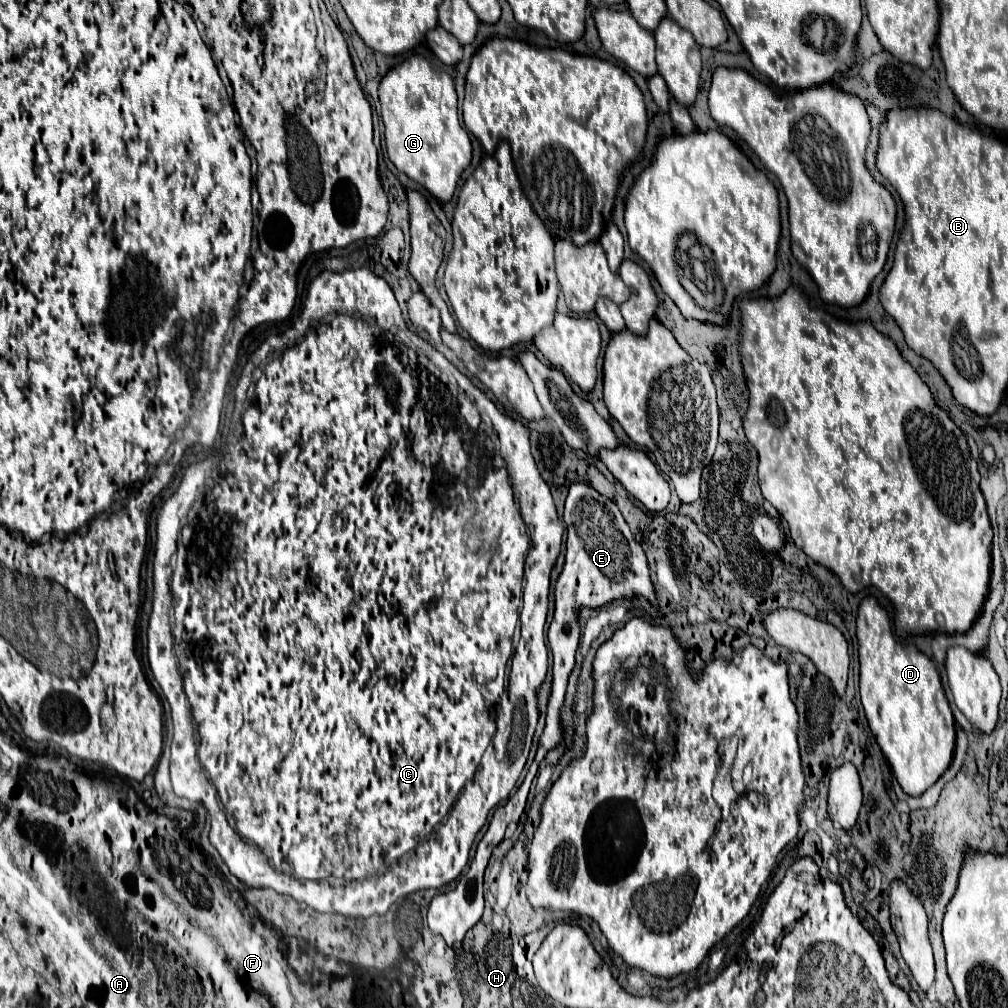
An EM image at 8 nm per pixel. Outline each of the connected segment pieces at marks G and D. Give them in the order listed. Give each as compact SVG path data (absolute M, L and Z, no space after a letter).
M413 55L389 69L379 83L387 155L395 167L427 187L439 201L451 201L457 181L471 163L471 139L461 127L453 79L425 57Z
M865 597L859 605L859 615L856 619L857 641L861 639L861 671L859 671L859 693L861 703L869 721L869 727L883 749L887 761L893 767L893 773L903 787L903 791L911 797L923 795L937 779L945 773L953 759L955 749L955 719L945 697L941 677L933 665L933 661L921 653L915 645L901 645L893 633L893 619L887 609L875 599Z

